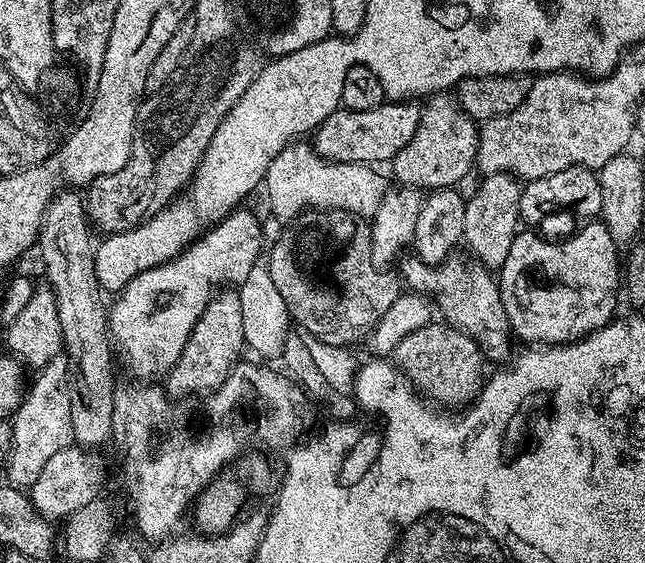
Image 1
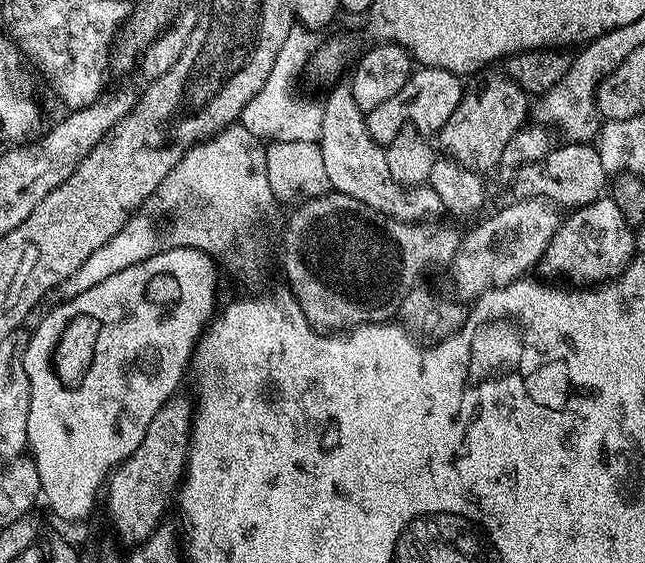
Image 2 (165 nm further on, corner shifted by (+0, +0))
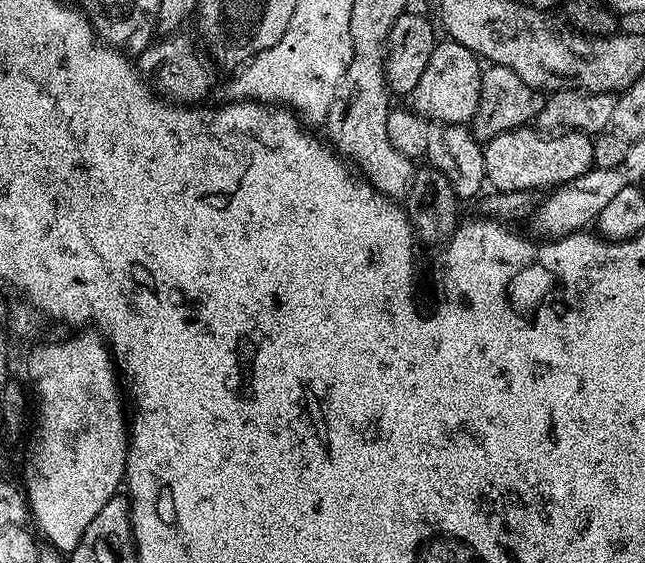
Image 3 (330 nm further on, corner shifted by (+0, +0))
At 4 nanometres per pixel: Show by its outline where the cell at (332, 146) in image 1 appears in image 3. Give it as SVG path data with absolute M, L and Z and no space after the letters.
M441 39L434 54L430 54L430 63L426 65L418 86L414 86L410 93L412 111L429 122L467 125L478 110L481 71L482 64L476 53L466 50L466 46L456 40Z

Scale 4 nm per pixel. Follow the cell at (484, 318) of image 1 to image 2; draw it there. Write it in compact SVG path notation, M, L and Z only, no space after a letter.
M340 82L333 88L336 89L322 100L322 130L318 141L329 189L346 194L370 210L386 214L403 224L417 223L416 212L443 213L442 198L438 198L432 188L394 182L390 166L386 166L386 151L381 144L374 142L374 138L370 138L366 113L360 109L358 102L354 102L351 83Z

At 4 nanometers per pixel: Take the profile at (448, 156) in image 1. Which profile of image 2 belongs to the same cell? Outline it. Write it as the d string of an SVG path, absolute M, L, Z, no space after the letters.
M496 70L479 73L480 92L465 91L462 102L458 102L458 110L450 114L450 122L446 122L438 133L439 151L447 159L456 160L481 174L488 174L492 167L495 169L499 165L506 142L525 127L530 116L528 93L523 92L503 71L492 71Z

